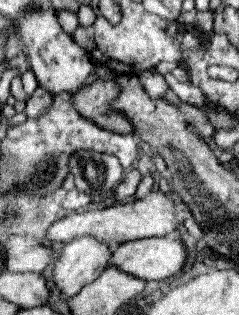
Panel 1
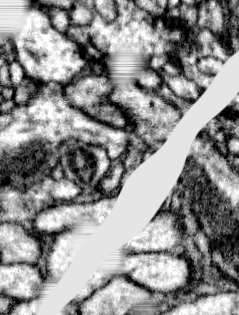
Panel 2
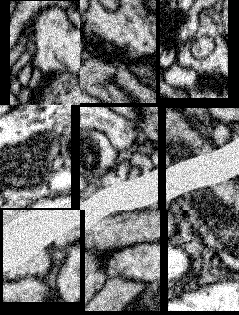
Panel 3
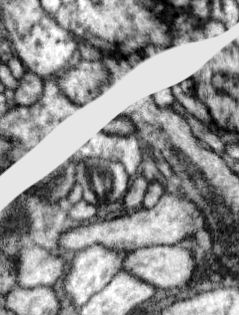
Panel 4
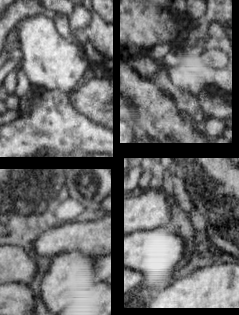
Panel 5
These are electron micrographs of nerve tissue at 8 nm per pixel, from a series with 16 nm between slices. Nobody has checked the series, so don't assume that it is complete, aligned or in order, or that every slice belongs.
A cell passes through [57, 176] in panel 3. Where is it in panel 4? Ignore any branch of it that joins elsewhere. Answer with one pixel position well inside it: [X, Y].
[83, 212]

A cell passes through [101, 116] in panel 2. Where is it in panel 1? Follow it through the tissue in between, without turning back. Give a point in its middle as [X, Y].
[93, 102]

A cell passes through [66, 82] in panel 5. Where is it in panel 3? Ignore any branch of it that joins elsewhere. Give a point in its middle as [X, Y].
[59, 49]

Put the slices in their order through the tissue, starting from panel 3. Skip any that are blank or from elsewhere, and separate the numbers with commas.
3, 5, 2, 1, 4

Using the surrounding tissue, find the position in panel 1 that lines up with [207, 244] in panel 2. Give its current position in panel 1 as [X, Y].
[199, 230]

